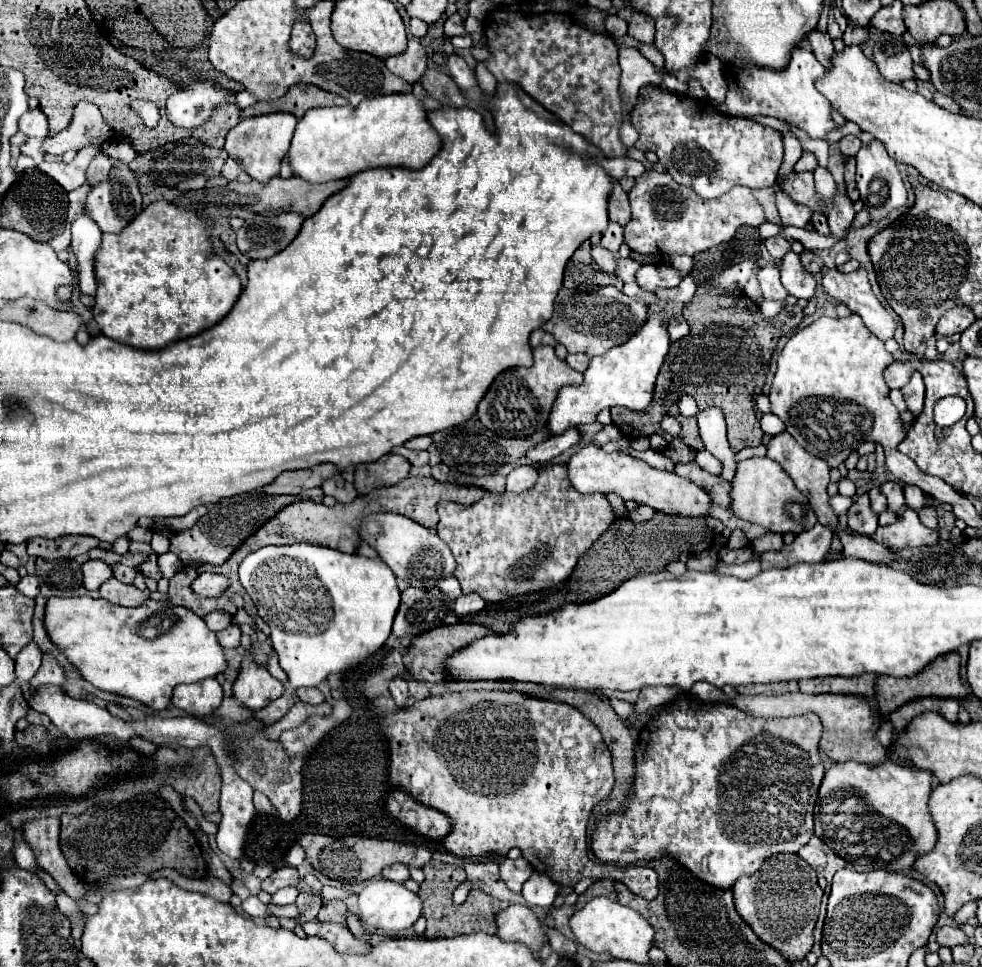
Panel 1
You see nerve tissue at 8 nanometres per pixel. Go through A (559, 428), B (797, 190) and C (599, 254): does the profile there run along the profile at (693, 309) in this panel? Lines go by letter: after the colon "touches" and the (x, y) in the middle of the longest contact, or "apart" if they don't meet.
A: touches (654, 386)
B: apart
C: apart

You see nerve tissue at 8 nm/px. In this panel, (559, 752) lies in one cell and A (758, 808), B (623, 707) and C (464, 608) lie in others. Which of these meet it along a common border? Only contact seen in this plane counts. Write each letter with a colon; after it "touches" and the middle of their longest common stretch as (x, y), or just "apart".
A: touches (619, 864)
B: apart
C: apart

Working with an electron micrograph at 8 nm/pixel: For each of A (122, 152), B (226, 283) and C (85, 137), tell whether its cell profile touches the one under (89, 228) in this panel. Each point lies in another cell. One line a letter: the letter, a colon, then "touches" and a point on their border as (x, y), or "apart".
A: apart
B: touches (93, 265)
C: apart

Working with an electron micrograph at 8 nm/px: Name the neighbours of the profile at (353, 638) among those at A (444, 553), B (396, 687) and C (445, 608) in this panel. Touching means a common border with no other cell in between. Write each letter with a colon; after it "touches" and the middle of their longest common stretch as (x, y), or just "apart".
A: touches (388, 566)
B: apart
C: touches (396, 612)

